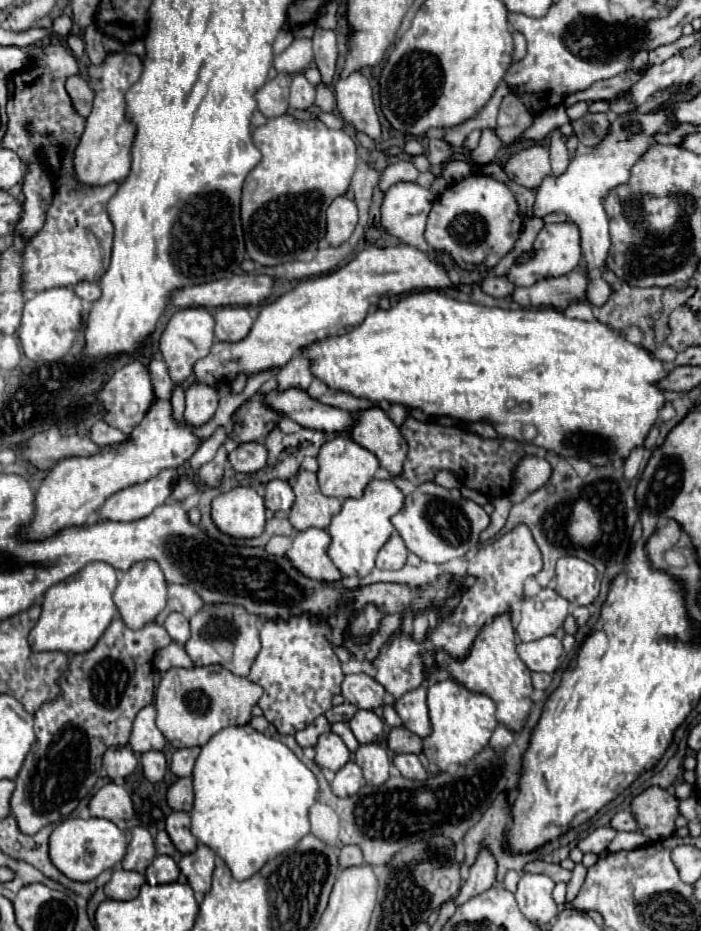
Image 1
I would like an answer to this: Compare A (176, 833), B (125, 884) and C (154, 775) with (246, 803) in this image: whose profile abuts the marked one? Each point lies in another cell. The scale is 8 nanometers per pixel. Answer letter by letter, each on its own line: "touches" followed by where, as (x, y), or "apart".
A: touches (190, 829)
B: apart
C: apart

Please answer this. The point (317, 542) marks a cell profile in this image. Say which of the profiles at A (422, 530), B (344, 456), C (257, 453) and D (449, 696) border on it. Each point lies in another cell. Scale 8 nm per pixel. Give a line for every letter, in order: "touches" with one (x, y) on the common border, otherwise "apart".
A: apart
B: apart
C: apart
D: apart

